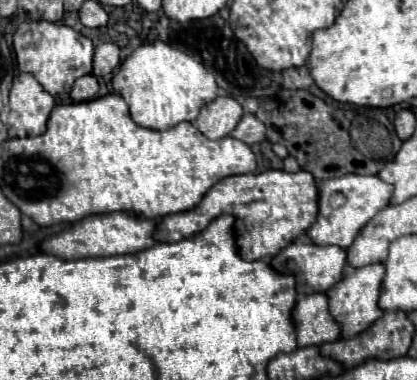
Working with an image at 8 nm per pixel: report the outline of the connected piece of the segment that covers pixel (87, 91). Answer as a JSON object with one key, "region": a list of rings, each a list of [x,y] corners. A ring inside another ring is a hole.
{"region":[[[83,75],[75,81],[73,89],[71,89],[71,97],[73,101],[87,101],[87,99],[95,99],[99,93],[99,81],[95,75]]]}

